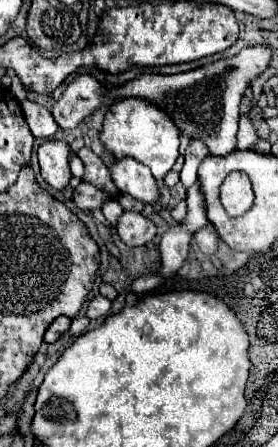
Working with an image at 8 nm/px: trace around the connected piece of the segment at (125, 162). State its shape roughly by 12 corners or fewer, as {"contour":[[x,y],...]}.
{"contour":[[115,158],[111,178],[121,194],[159,200],[151,170],[135,158]]}

